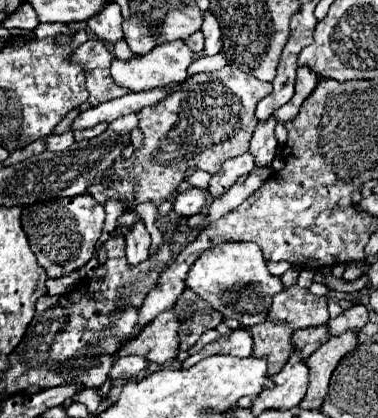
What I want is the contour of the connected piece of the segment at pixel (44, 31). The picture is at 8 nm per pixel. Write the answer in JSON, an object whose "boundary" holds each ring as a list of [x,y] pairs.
{"boundary":[[[39,24],[39,26],[33,30],[33,38],[49,38],[49,36],[61,34],[61,32],[75,34],[75,30],[69,30],[65,24]]]}

